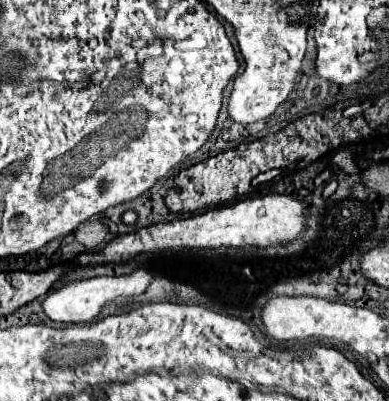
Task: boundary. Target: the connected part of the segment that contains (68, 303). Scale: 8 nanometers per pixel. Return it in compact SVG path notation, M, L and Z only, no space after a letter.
M141 267L139 271L133 271L131 275L121 275L121 277L93 277L93 279L83 279L83 281L73 281L67 283L65 287L49 293L43 301L43 309L51 321L57 323L91 323L97 319L101 309L111 303L117 297L123 299L133 299L139 297L141 293L147 291L147 287L155 281L155 271L149 267Z

